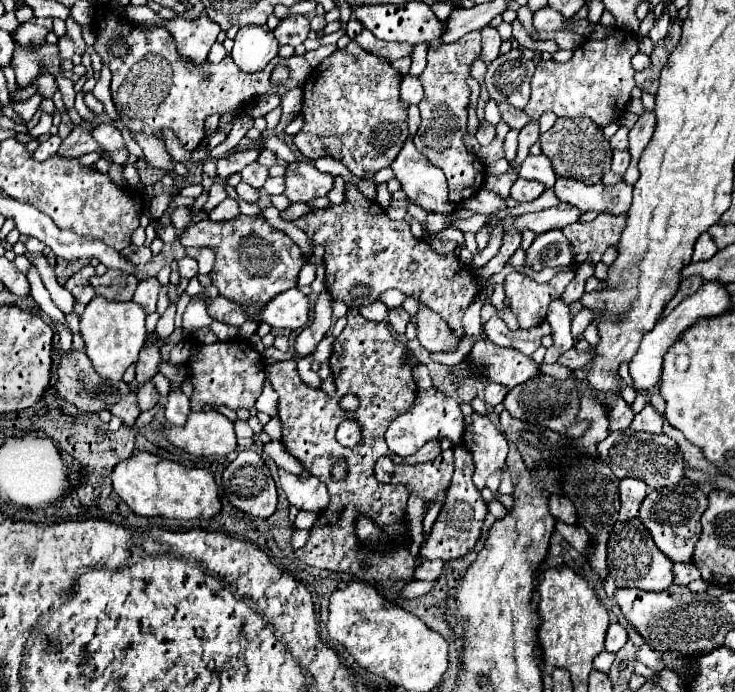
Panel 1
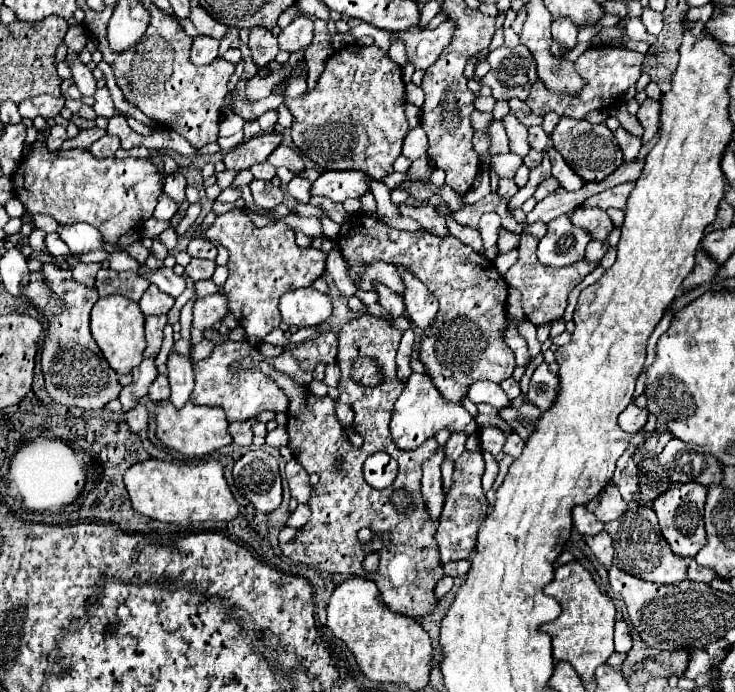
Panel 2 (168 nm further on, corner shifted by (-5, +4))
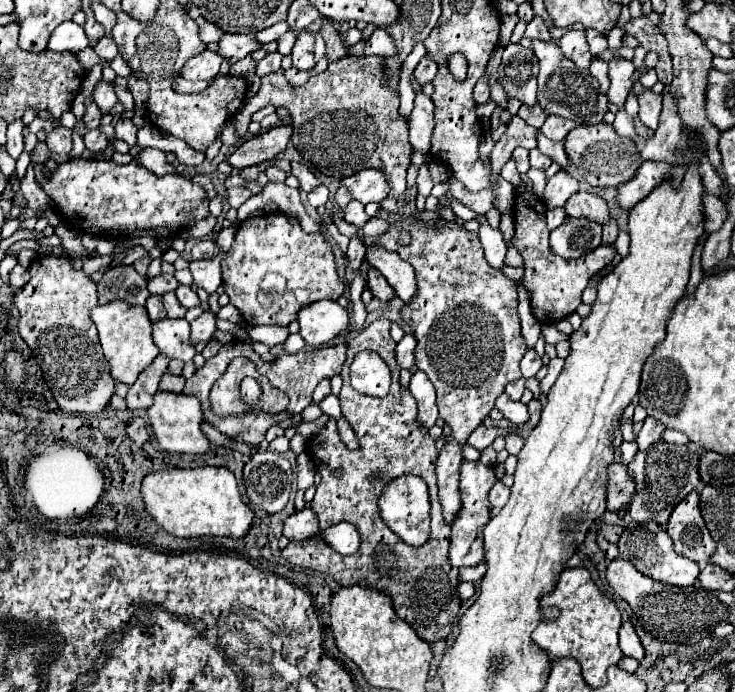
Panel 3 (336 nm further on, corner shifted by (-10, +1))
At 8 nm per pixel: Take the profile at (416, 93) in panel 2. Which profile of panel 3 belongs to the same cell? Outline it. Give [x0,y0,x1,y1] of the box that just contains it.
[410,93,434,151]

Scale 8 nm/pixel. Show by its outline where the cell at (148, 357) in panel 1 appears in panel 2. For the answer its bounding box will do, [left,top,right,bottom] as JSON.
[145,316,167,358]

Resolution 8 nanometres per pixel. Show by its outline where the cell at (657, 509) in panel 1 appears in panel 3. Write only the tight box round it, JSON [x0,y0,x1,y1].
[666,491,716,567]

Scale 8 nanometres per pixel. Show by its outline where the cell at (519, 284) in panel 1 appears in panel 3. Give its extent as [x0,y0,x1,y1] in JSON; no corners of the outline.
[502,159,616,325]

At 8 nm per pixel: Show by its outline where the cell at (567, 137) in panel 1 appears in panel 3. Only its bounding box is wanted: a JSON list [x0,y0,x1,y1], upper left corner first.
[564,123,642,187]

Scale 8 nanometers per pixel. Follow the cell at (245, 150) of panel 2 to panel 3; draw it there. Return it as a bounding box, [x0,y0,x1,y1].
[228,125,292,169]

